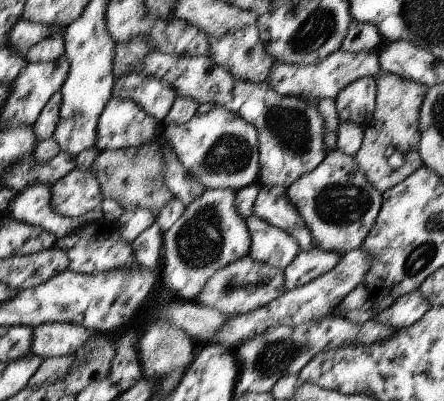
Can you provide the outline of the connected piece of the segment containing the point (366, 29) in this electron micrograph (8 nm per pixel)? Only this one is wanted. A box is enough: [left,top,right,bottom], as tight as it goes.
[341,19,383,53]

